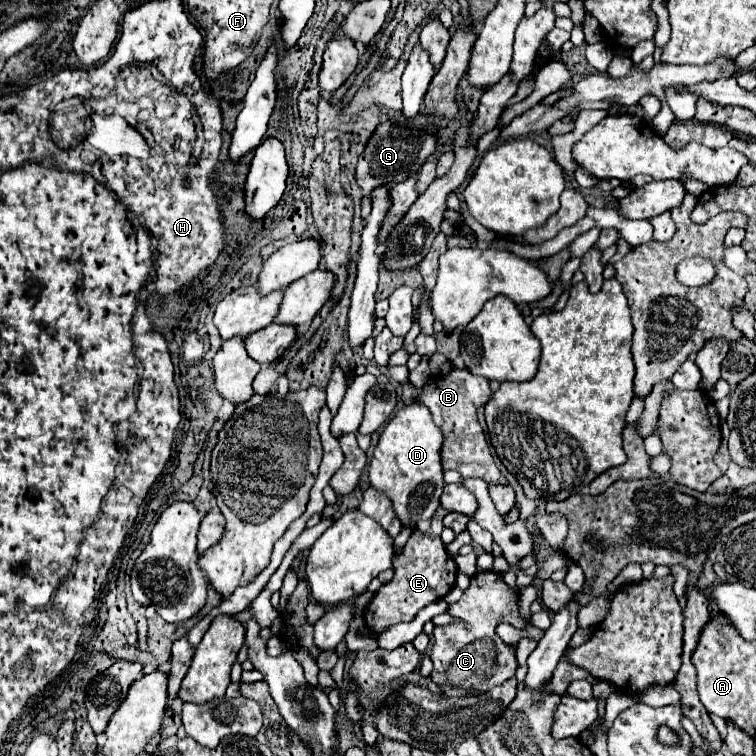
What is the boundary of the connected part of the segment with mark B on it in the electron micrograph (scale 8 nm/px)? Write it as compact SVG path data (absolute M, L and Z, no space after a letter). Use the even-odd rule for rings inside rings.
M454 368L448 376L432 378L422 388L420 400L428 410L432 412L432 420L438 428L444 432L444 448L442 448L442 466L444 470L458 470L462 478L468 476L480 476L492 486L506 486L508 480L500 474L496 468L490 446L486 442L486 436L482 432L482 426L478 424L476 410L478 406L484 406L490 398L490 382L482 376L472 376L466 368Z

